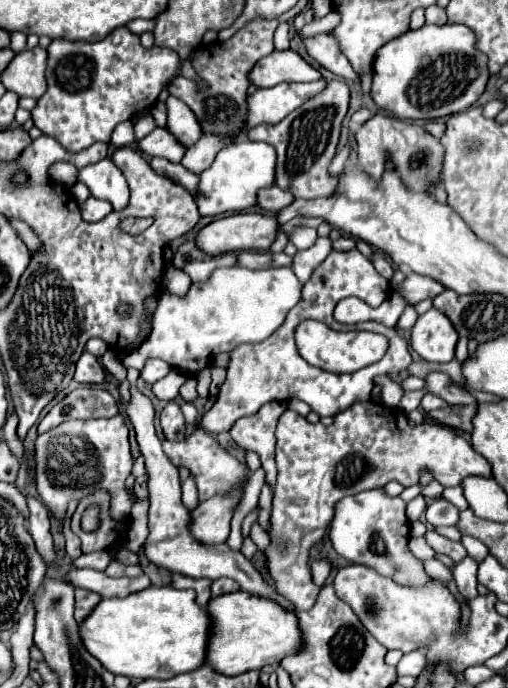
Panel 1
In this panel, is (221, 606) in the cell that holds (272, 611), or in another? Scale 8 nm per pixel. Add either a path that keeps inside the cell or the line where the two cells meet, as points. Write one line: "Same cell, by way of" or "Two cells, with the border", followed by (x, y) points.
Same cell, by way of (247, 613)

